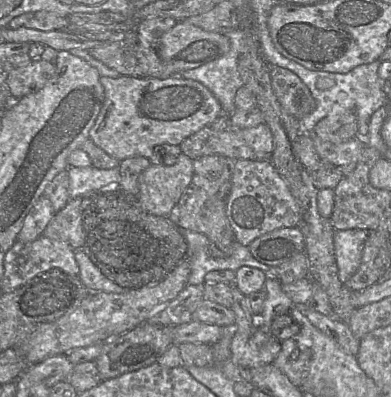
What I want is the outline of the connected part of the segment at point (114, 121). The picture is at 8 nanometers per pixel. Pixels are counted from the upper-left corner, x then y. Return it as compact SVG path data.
M119 75L117 78L101 76L100 82L104 88L105 100L89 132L89 139L120 162L137 156L149 158L154 148L159 145L180 145L184 139L213 122L223 113L221 104L213 93L195 80Z

